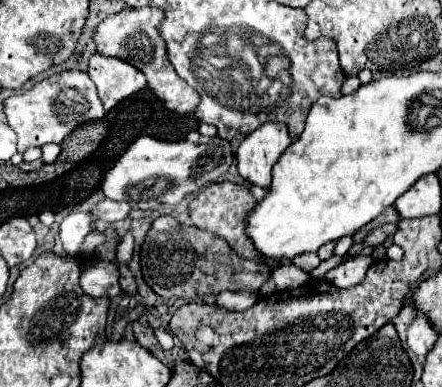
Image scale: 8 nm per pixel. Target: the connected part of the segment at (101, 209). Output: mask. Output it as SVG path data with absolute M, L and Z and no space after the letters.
M104 199L104 201L100 201L100 203L94 207L92 213L94 213L96 219L102 219L102 221L106 221L106 223L116 223L116 221L122 221L122 219L128 217L128 213L130 213L130 203Z

